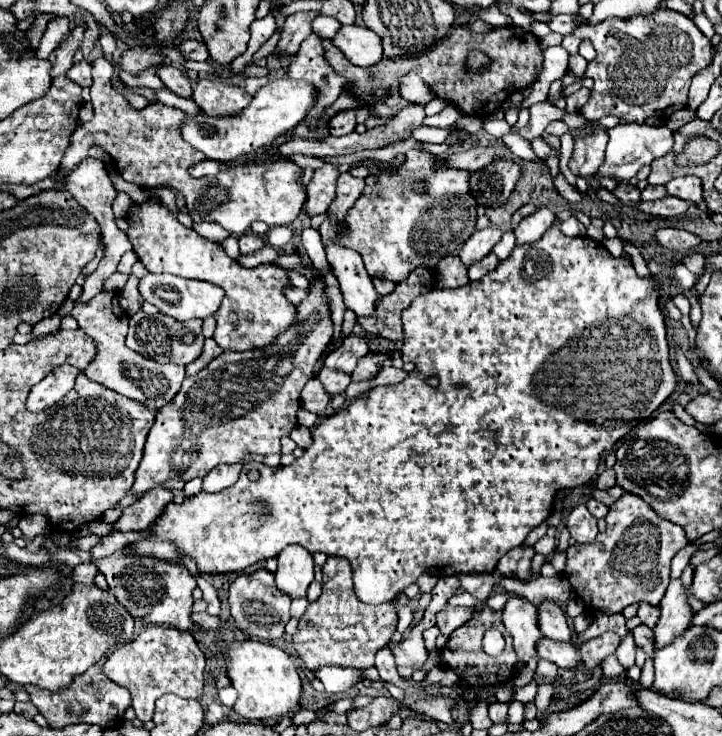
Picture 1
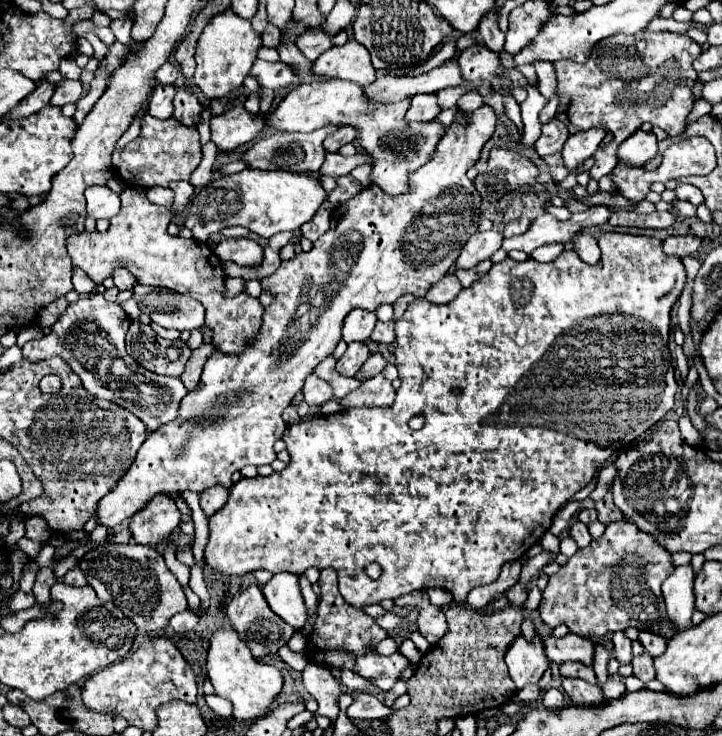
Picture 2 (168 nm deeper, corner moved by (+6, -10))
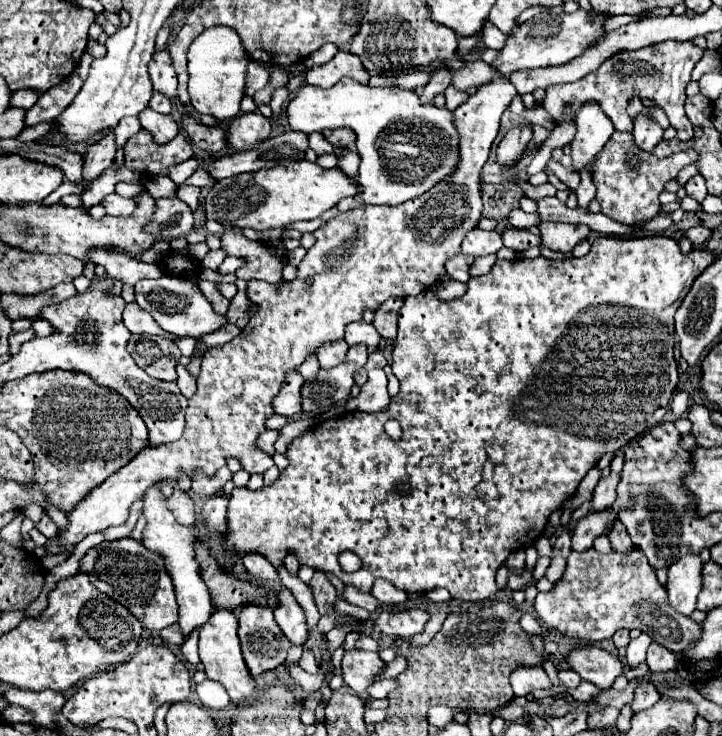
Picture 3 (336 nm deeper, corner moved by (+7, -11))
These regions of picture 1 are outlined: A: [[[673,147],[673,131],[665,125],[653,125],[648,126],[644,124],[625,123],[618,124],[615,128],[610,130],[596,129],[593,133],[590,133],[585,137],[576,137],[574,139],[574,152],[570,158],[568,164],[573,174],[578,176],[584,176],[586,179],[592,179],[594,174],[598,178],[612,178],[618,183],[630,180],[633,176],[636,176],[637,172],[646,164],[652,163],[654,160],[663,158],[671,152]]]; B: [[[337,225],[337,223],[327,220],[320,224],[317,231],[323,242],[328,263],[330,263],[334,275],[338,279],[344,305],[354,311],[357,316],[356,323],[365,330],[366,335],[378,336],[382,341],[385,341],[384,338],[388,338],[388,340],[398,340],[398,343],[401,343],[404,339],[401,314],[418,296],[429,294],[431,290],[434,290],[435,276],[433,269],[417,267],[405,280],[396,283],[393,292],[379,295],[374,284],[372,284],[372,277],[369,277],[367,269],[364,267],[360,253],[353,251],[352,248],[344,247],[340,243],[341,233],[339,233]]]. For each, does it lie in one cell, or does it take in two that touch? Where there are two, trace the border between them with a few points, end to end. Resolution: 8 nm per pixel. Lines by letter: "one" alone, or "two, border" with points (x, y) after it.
A: two, border (606, 130), (608, 138), (604, 148), (604, 156), (597, 168), (597, 172)
B: two, border (378, 294), (375, 299), (374, 310), (371, 314), (357, 316)

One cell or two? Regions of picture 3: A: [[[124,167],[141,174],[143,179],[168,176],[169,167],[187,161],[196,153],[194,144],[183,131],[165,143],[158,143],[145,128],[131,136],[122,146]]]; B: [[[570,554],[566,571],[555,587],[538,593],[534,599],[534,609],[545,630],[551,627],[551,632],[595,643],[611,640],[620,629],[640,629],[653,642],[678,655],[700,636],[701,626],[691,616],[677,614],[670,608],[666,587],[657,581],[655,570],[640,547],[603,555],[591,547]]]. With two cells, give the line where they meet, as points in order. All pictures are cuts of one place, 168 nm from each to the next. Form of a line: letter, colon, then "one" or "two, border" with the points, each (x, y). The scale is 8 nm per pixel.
A: one
B: one

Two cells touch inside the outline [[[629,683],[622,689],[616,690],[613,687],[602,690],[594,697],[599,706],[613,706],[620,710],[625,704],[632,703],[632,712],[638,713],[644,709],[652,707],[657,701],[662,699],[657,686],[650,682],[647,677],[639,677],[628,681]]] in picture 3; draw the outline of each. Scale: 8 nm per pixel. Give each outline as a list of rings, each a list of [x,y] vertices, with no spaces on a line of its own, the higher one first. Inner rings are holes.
[[[639,677],[639,679],[634,680],[638,682],[638,687],[636,687],[634,699],[631,702],[633,714],[652,707],[652,705],[655,705],[657,701],[662,699],[658,687],[652,684],[649,678]]]
[[[635,680],[628,682],[622,690],[616,690],[613,687],[602,690],[600,694],[594,697],[594,700],[598,702],[599,706],[613,706],[620,710],[625,704],[633,701],[634,692],[638,687],[638,682],[635,682]]]

